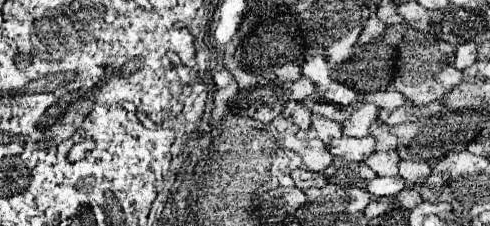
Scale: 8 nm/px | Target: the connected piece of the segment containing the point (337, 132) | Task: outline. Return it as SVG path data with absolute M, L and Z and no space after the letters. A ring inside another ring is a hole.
M313 115L313 119L311 119L311 127L315 129L317 137L319 137L323 143L329 143L331 139L343 135L341 125L335 123L335 121L331 121L331 119L325 119L325 117L317 117L317 115Z

